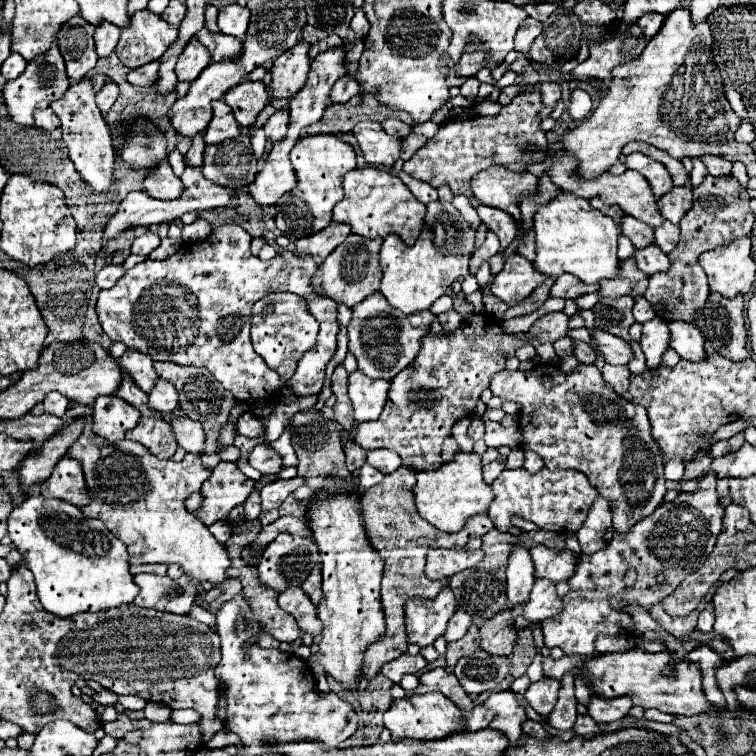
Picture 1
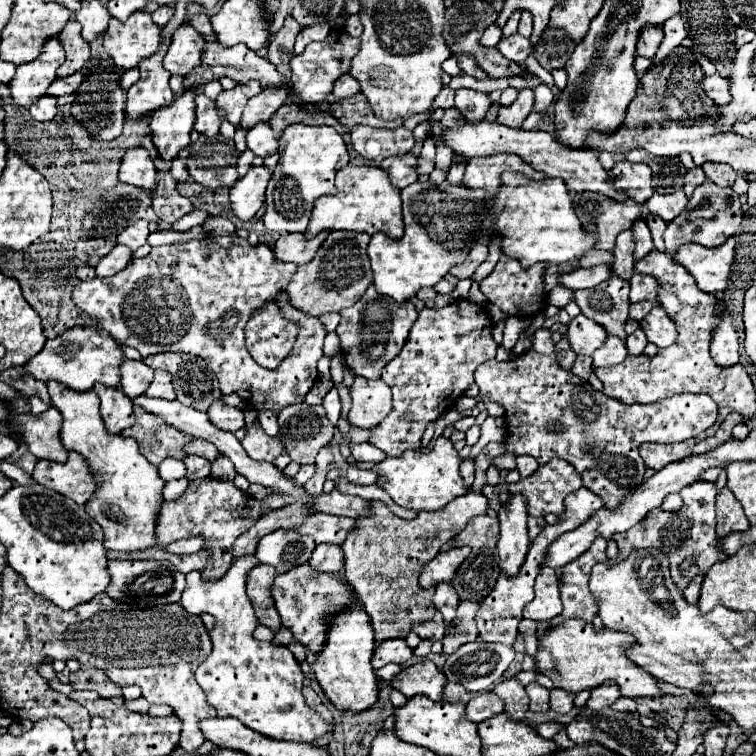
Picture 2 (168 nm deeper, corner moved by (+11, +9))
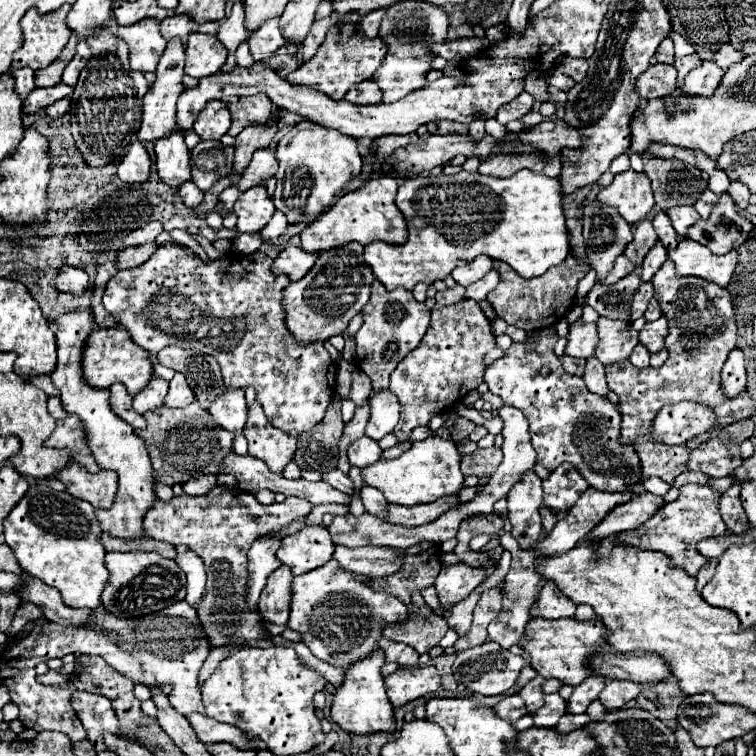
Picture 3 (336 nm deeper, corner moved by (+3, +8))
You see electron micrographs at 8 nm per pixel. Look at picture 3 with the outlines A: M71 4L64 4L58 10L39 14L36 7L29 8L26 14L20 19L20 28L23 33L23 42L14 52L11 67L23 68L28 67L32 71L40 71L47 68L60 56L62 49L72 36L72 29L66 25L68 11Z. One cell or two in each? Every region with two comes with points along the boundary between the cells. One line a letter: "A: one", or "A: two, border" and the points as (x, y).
A: one

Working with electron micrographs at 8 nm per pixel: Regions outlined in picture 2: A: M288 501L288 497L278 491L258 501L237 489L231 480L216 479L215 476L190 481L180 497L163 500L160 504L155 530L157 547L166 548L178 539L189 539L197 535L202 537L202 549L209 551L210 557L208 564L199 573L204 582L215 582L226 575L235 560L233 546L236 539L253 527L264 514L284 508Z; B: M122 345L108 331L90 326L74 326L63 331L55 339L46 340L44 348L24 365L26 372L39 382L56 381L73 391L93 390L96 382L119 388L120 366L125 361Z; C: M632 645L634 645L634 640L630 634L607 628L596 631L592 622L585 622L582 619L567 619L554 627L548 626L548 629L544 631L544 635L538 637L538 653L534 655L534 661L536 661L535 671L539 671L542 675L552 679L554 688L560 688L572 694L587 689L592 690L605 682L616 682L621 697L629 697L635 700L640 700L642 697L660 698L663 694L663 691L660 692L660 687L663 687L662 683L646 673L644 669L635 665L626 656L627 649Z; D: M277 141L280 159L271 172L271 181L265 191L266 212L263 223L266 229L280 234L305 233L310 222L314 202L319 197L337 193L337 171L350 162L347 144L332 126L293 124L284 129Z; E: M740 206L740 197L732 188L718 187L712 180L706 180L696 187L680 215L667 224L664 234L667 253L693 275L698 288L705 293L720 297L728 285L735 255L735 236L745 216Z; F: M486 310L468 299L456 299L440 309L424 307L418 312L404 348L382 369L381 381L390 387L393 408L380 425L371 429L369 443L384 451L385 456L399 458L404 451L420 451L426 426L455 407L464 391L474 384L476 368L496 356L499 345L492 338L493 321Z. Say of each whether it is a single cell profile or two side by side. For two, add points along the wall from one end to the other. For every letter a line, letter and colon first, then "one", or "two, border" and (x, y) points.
A: one
B: one
C: one
D: one
E: two, border (734, 236), (713, 247), (685, 242), (675, 250), (673, 256)
F: one

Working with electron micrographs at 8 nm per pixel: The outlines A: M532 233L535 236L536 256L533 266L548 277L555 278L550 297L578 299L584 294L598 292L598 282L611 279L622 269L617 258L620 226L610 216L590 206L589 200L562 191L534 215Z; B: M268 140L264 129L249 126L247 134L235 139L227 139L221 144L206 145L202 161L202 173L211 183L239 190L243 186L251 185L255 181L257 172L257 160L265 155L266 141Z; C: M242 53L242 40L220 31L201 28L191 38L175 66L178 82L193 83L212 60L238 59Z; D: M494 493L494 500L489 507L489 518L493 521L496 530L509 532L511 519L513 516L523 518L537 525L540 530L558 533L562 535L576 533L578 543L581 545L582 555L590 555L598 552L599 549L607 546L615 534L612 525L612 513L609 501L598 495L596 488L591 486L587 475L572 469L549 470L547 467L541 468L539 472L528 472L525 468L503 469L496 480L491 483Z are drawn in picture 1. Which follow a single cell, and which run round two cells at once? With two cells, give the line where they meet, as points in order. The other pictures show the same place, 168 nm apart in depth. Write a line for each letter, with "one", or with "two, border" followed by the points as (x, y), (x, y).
A: two, border (556, 279), (564, 272), (568, 272), (586, 283), (597, 284)
B: two, border (247, 134), (252, 151), (258, 158)
C: two, border (194, 38), (206, 48), (212, 59)
D: two, border (598, 495), (590, 505), (584, 522), (576, 532)

